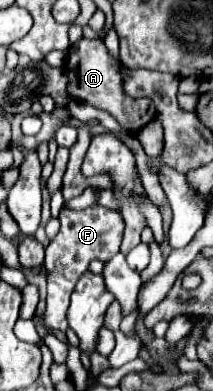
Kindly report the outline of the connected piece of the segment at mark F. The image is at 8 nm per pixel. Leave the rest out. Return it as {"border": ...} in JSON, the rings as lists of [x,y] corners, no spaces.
{"border":[[[97,200],[93,206],[83,210],[71,210],[63,208],[59,214],[61,230],[55,236],[55,240],[45,248],[45,268],[47,268],[47,310],[45,310],[45,322],[51,328],[67,330],[67,306],[69,296],[81,278],[83,272],[87,272],[91,260],[107,262],[107,258],[113,258],[119,252],[125,222],[121,212],[101,206]]]}

